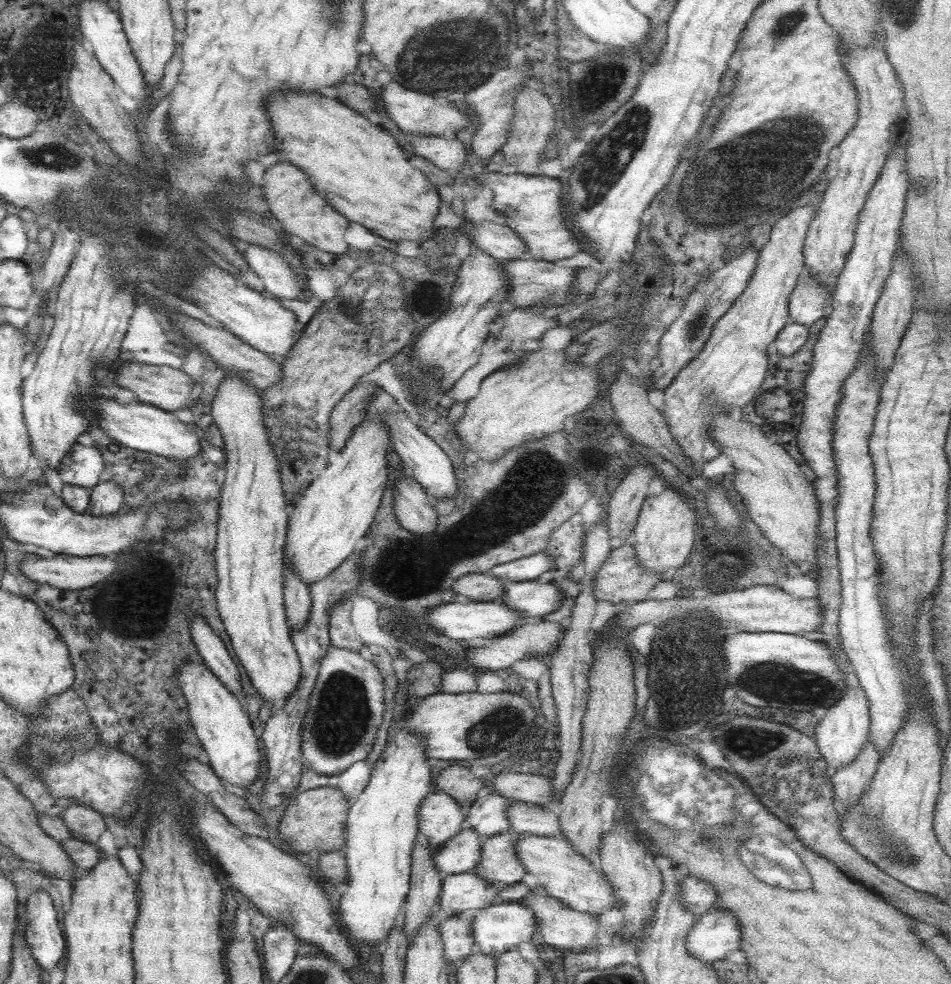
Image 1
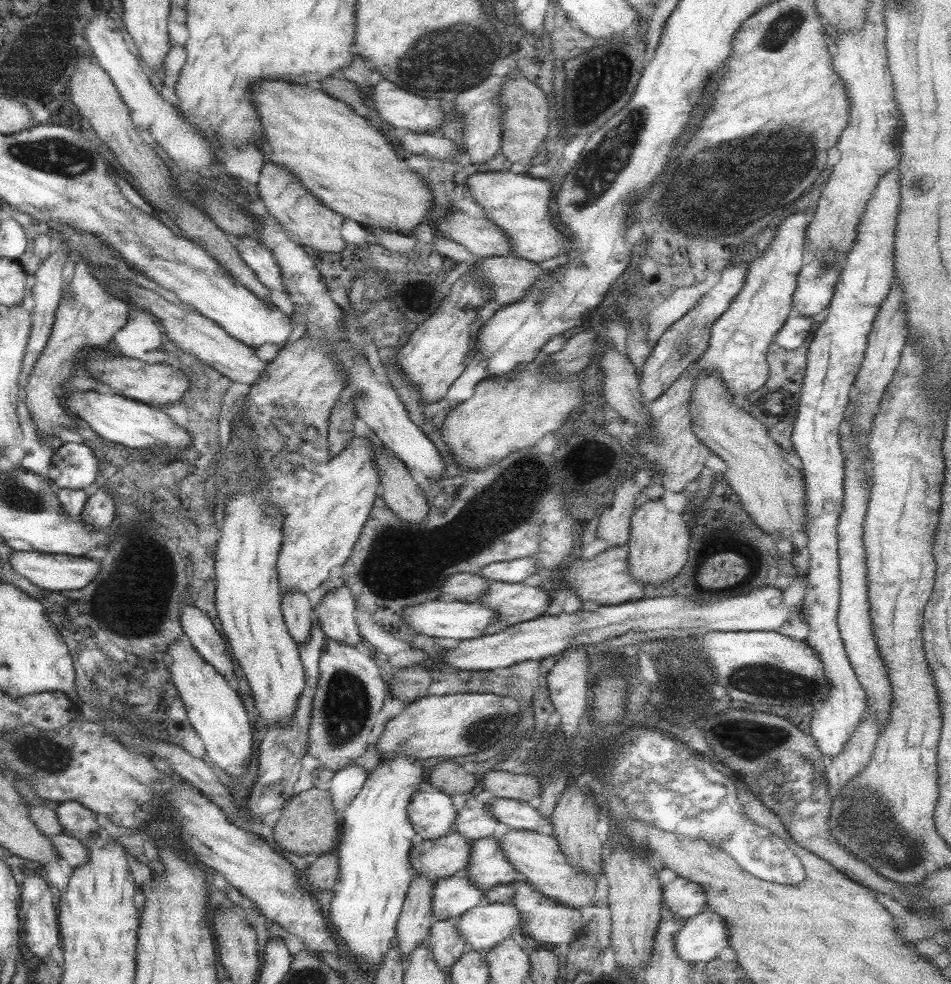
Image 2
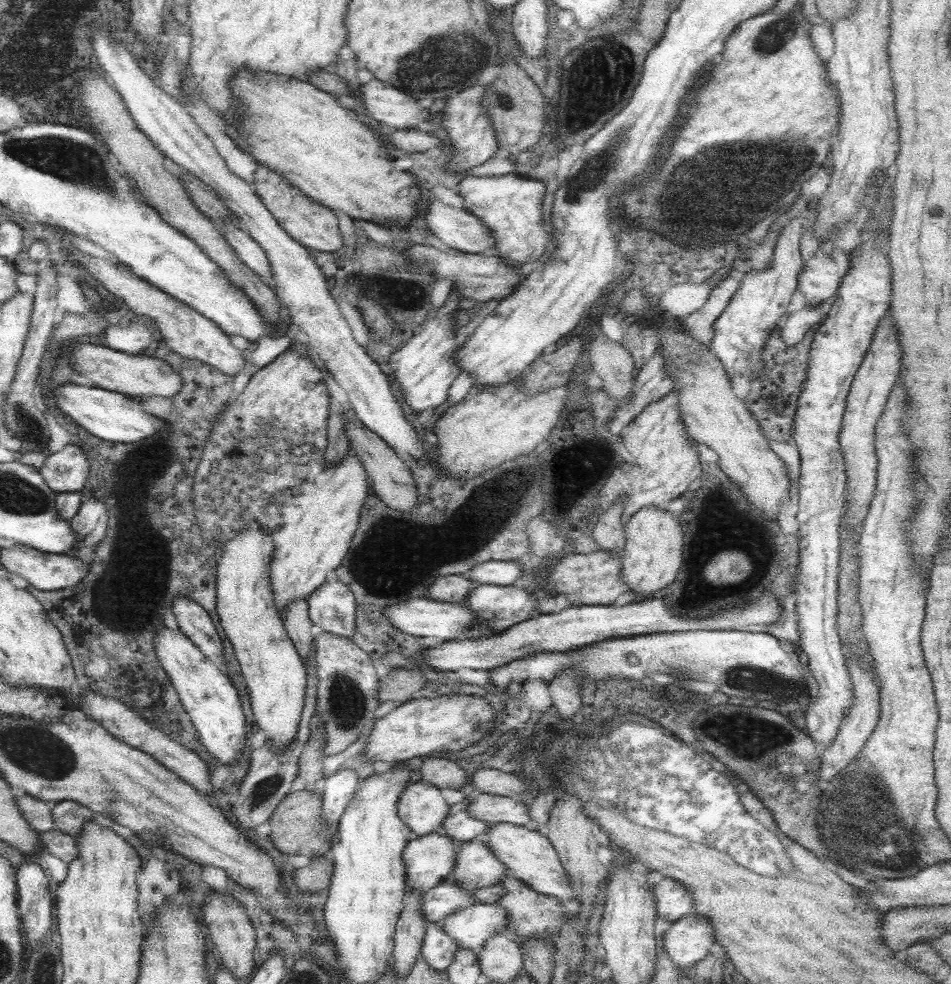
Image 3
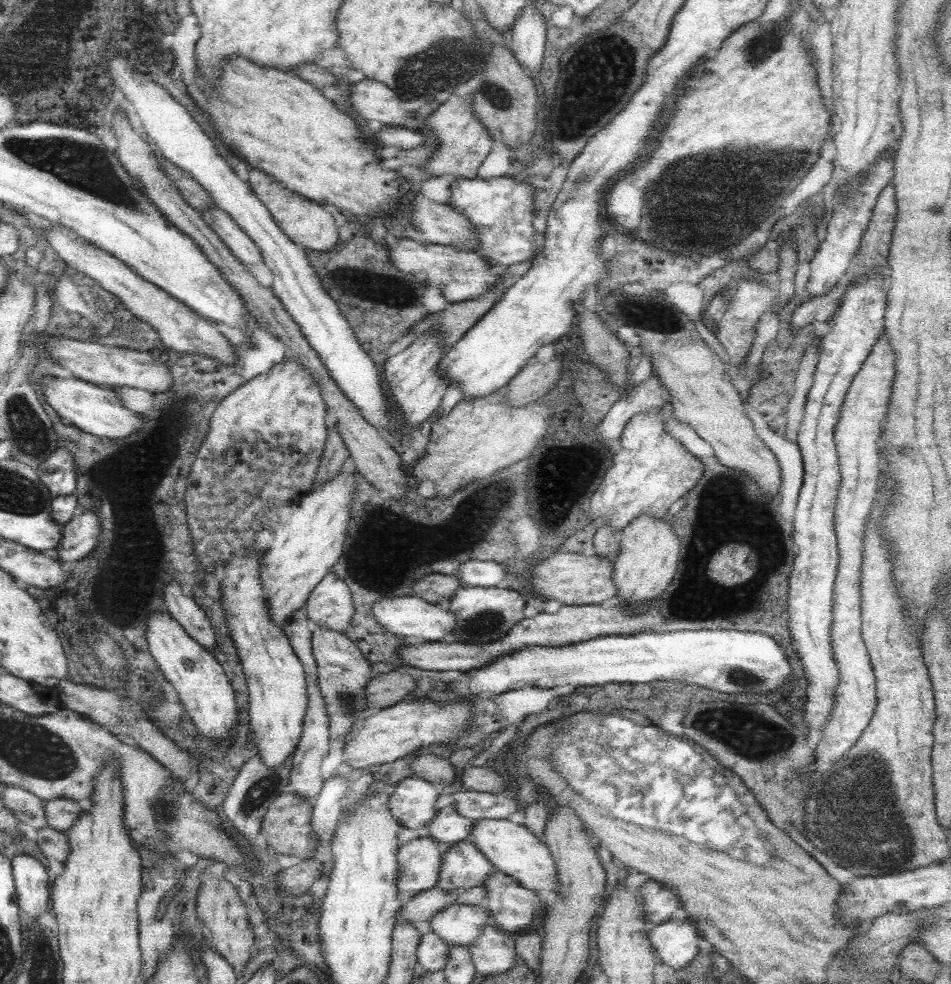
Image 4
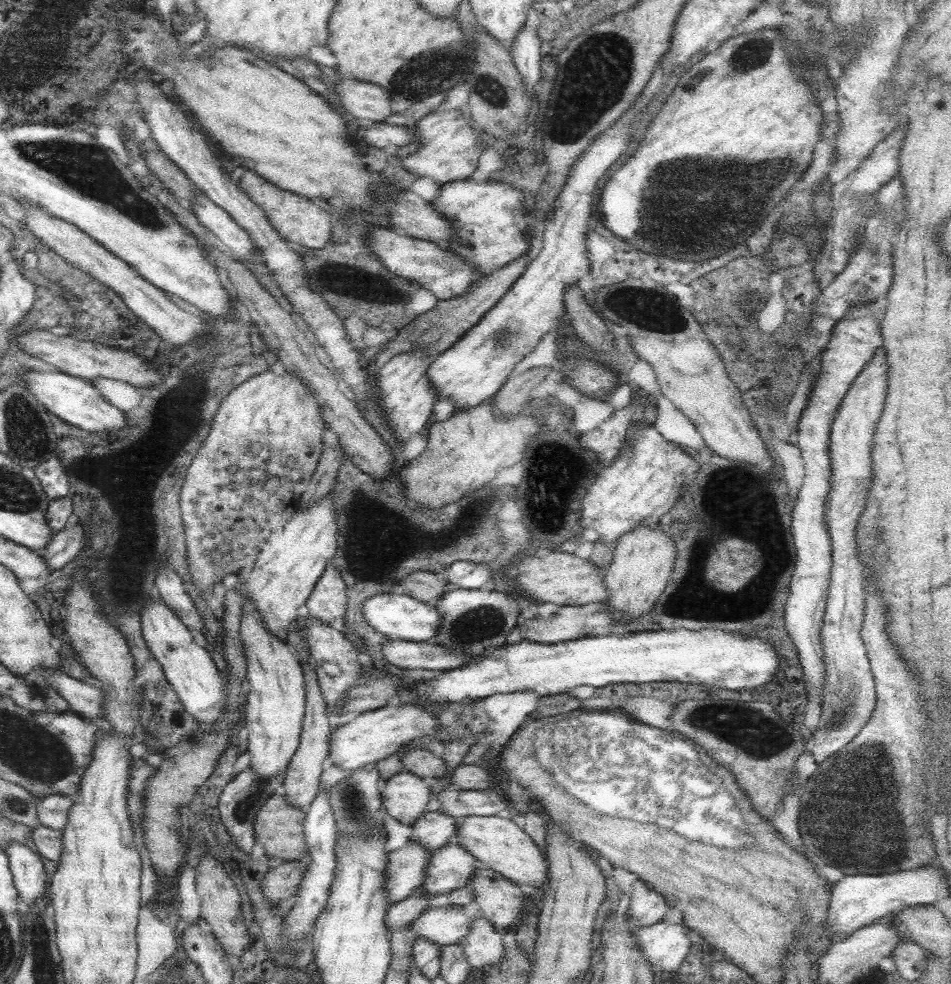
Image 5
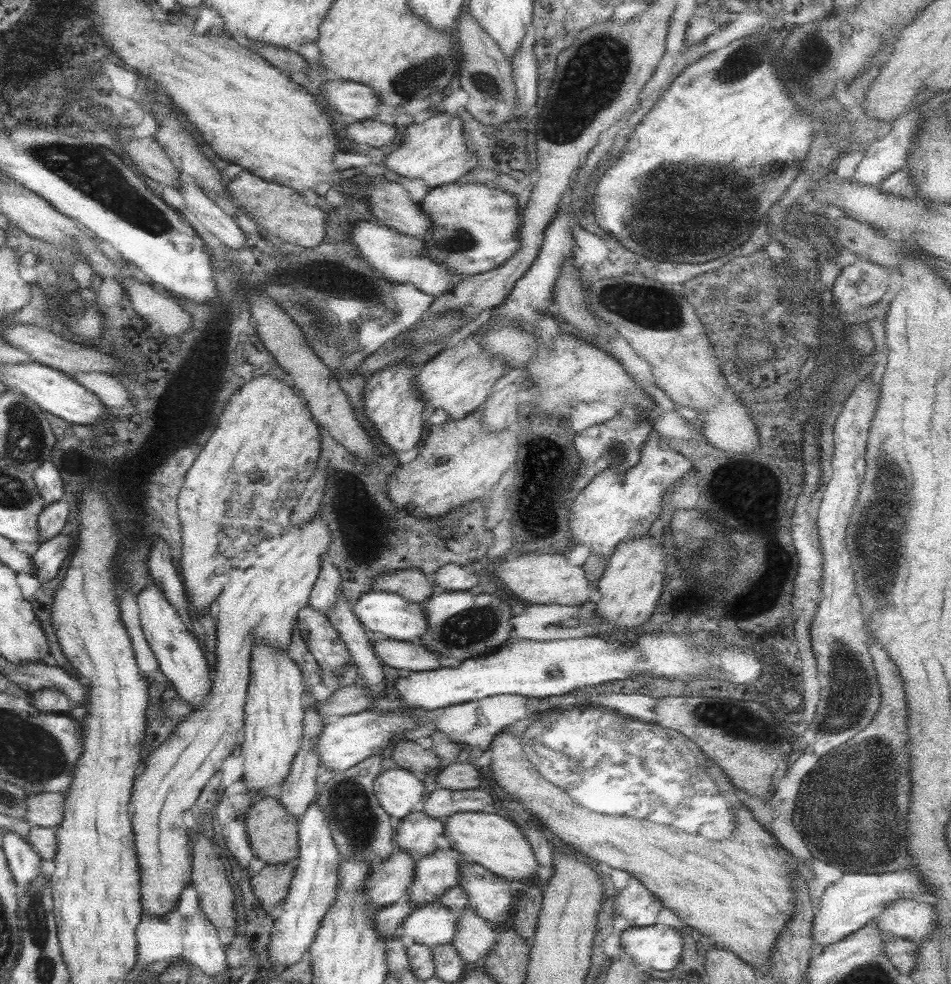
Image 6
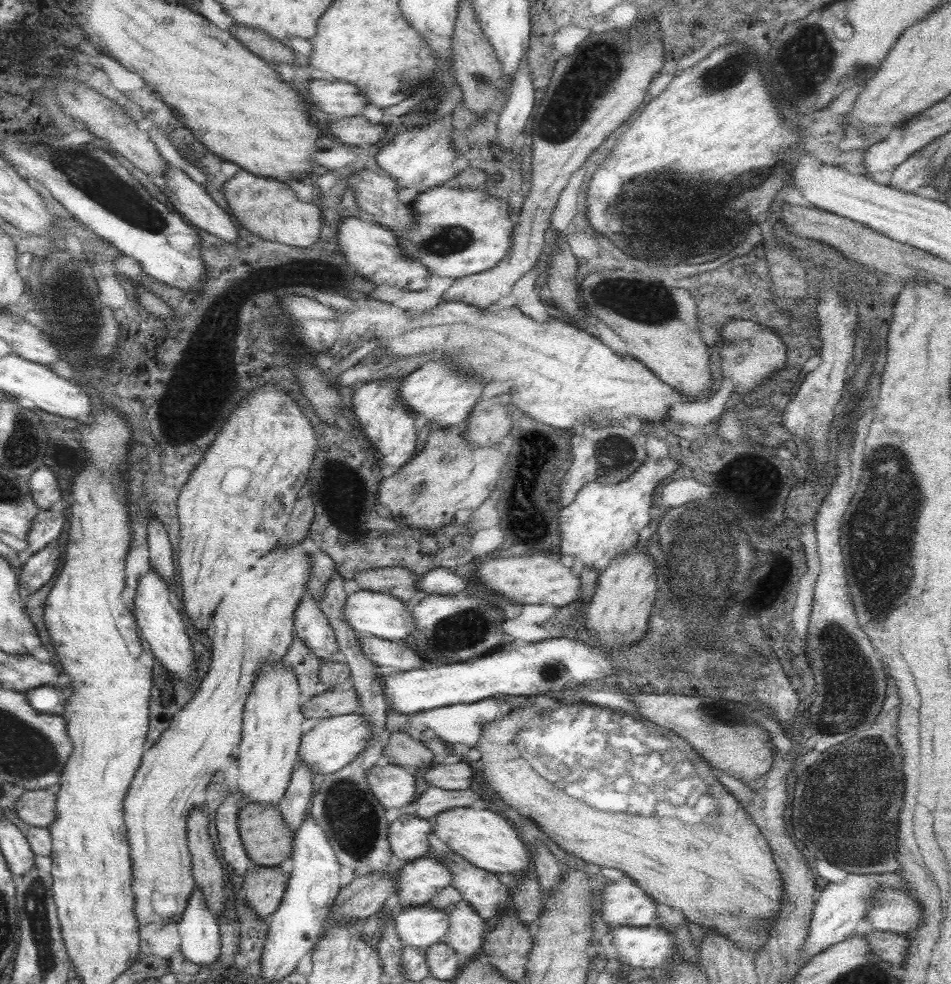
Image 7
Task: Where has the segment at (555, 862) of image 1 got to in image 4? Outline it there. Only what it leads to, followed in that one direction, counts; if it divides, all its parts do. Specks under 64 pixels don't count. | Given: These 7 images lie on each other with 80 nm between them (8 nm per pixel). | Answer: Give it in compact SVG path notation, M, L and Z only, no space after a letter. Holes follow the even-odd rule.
M507 819L501 820L474 820L469 829L469 839L471 845L491 862L491 867L503 875L515 880L519 886L527 890L551 890L556 892L557 873L555 865L551 861L551 855L543 841L531 835L523 825L513 823Z

